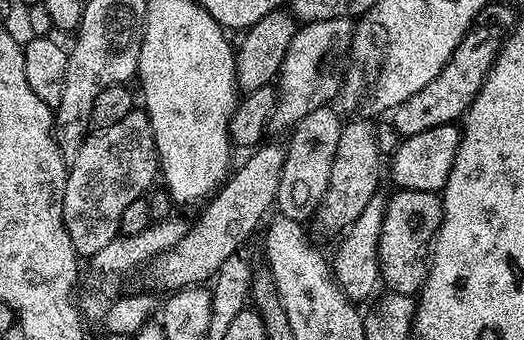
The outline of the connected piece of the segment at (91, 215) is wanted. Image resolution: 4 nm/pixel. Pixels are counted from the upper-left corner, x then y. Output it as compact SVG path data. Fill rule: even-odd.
M134 109L130 111L123 119L117 121L115 125L109 126L107 129L98 130L92 132L85 138L83 147L79 149L78 155L76 155L73 162L70 162L68 171L66 172L64 195L63 195L63 219L64 225L67 227L68 234L71 237L72 246L75 247L76 253L80 258L91 259L99 251L107 247L107 244L111 243L111 239L117 237L120 234L121 223L124 208L128 203L133 203L135 199L144 196L151 188L153 181L156 182L160 172L160 165L158 163L158 151L155 147L154 133L151 129L150 119L146 115L143 109Z

